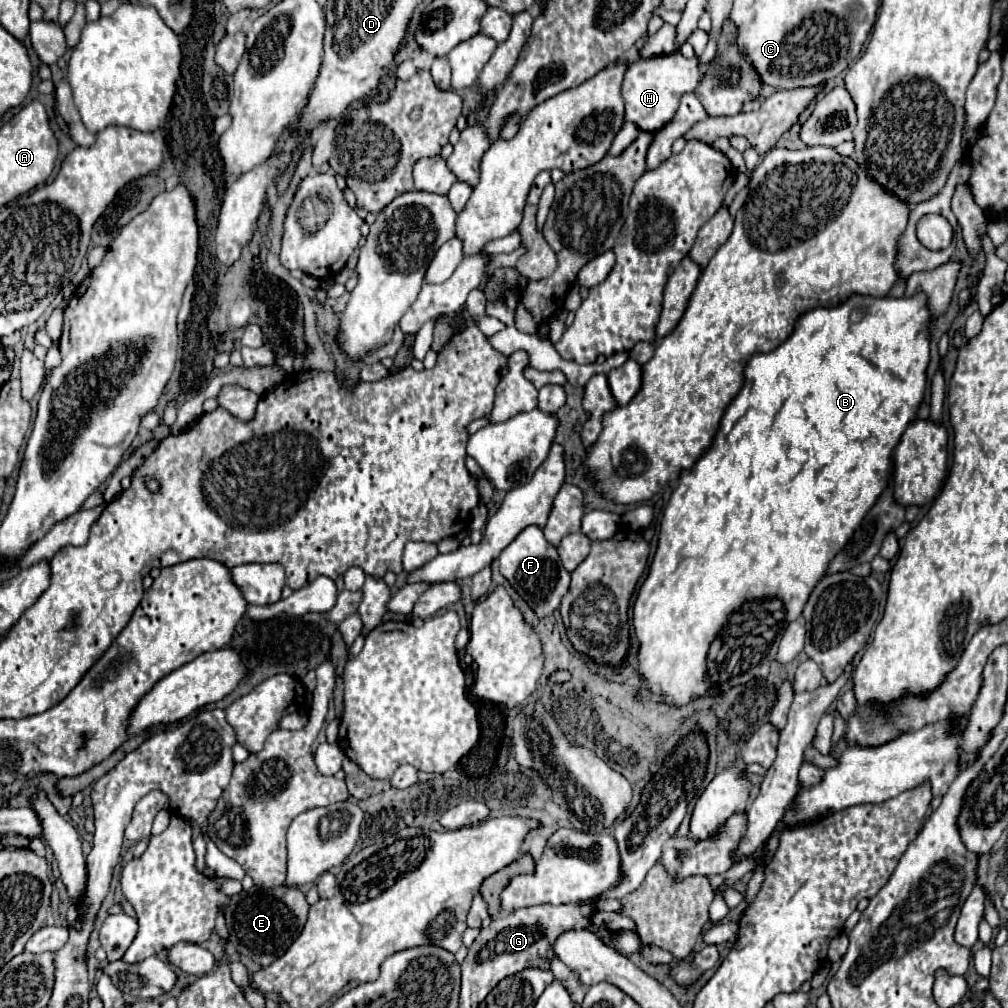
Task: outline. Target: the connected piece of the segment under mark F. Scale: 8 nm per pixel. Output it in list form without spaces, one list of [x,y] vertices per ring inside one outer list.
[[[526,527],[500,555],[500,573],[508,579],[508,583],[518,591],[518,595],[532,607],[532,611],[544,619],[552,615],[570,585],[570,573],[560,565],[558,551],[544,539],[540,527]]]

